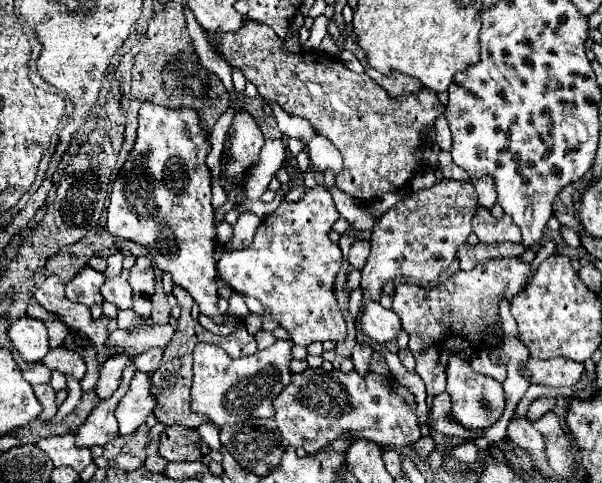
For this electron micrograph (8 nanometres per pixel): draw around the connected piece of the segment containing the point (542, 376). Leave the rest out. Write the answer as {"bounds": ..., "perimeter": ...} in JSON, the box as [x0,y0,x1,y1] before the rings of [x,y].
{"bounds":[522,358,584,386],"perimeter":[[[530,358],[522,364],[522,376],[526,376],[532,384],[542,386],[574,386],[582,376],[584,366],[574,360],[566,358],[550,358],[550,360],[536,360]]]}

